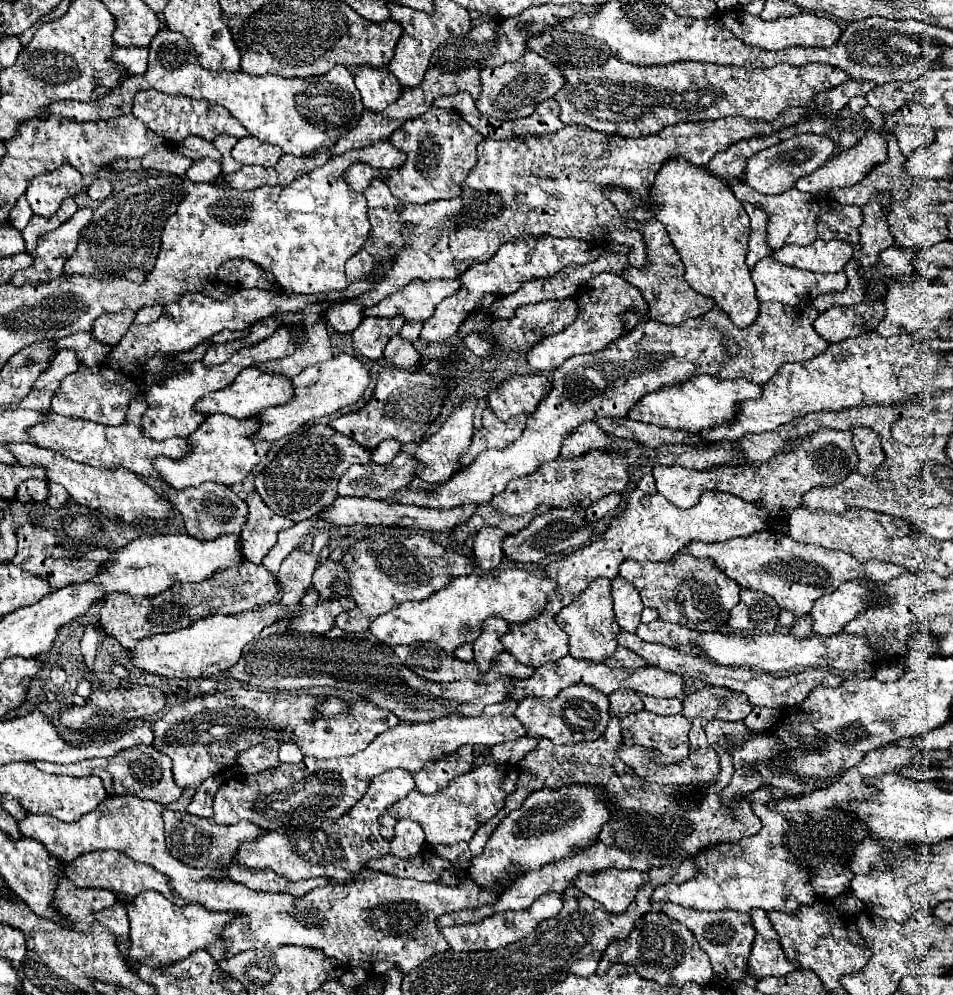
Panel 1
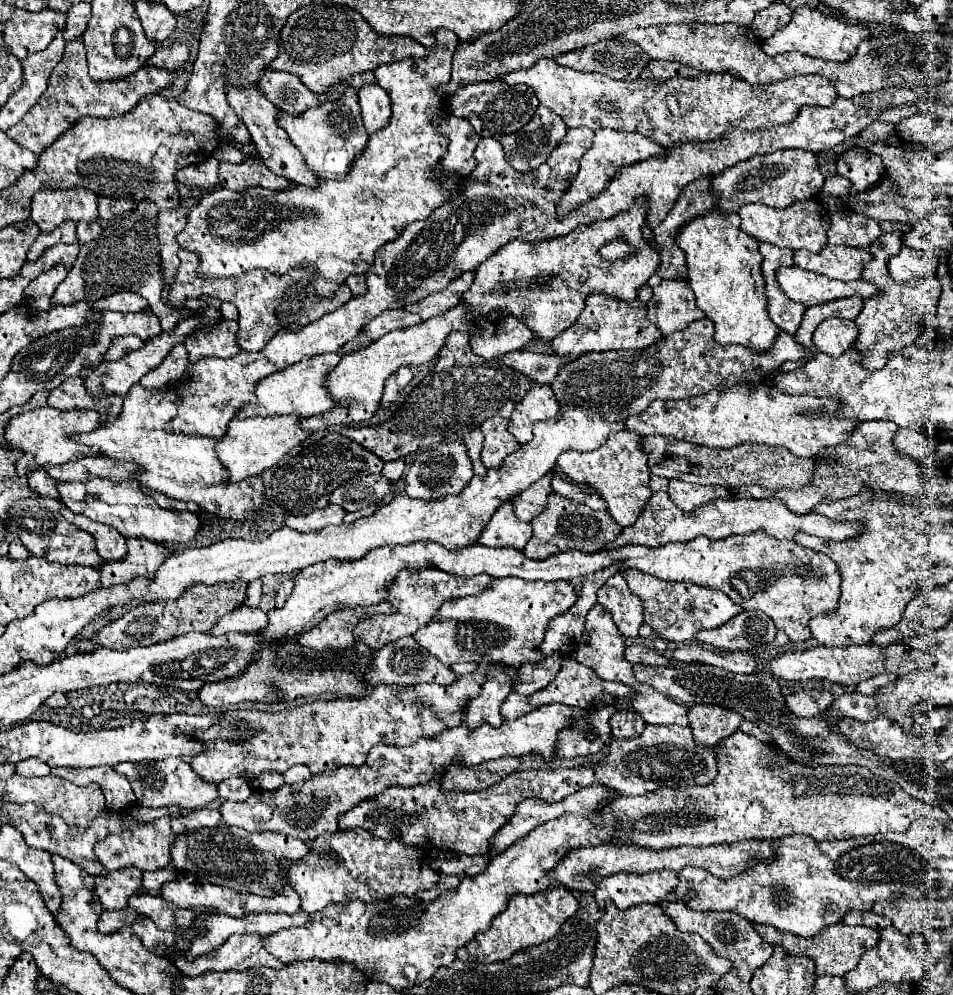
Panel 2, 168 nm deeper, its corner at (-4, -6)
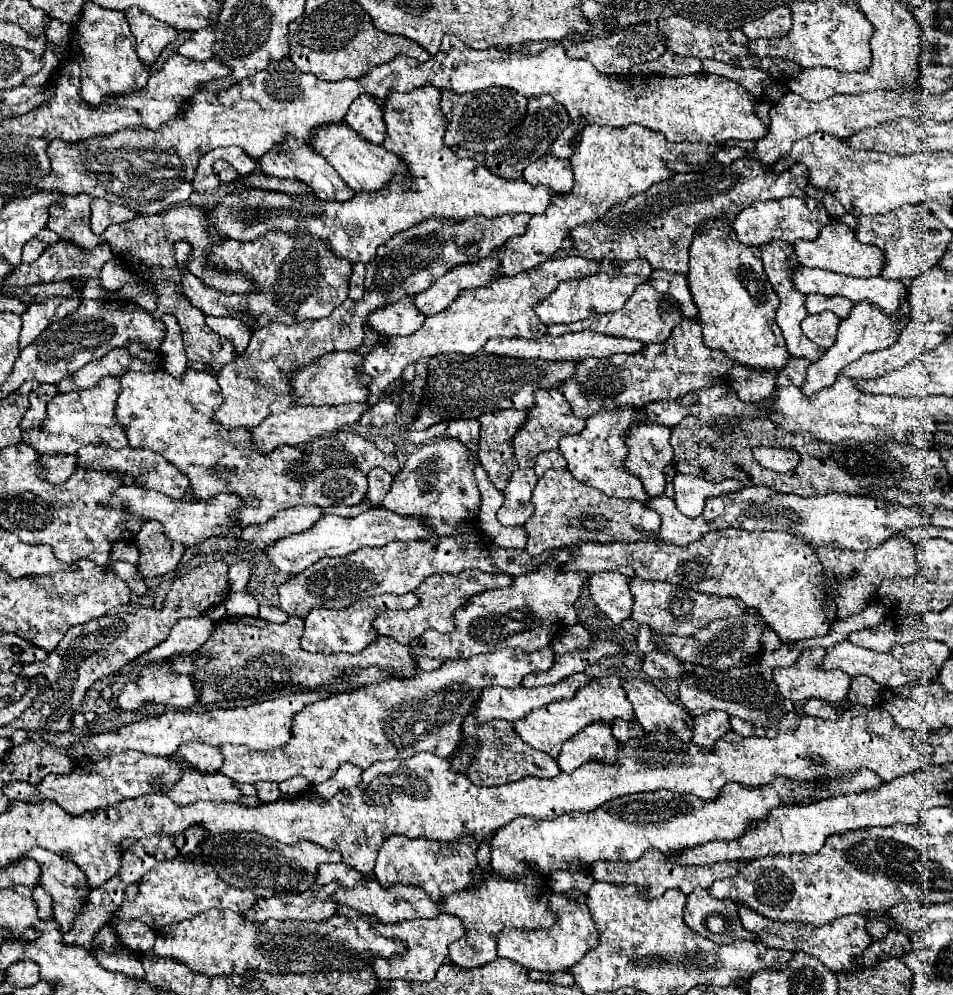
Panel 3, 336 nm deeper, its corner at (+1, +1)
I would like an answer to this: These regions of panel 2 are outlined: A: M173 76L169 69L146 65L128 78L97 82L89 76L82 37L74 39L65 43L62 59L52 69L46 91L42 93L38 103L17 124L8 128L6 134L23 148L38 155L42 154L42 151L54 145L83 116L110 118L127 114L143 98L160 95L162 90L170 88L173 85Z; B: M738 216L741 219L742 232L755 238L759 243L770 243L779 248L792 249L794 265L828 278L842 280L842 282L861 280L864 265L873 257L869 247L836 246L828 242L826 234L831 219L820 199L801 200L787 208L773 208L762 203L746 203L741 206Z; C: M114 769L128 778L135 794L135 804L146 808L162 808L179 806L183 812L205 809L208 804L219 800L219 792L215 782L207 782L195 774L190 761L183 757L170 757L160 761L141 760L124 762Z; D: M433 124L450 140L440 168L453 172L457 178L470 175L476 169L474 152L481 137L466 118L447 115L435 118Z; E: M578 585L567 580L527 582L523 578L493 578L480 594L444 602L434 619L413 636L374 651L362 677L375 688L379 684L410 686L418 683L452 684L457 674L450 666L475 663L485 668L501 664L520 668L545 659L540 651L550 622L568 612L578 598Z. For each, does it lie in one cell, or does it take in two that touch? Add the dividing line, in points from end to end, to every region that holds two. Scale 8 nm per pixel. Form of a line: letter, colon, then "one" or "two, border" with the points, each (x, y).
A: one
B: two, border (828, 243), (815, 252), (803, 248), (794, 251)
C: one
D: one
E: two, border (413, 636), (429, 653), (433, 654), (448, 667)

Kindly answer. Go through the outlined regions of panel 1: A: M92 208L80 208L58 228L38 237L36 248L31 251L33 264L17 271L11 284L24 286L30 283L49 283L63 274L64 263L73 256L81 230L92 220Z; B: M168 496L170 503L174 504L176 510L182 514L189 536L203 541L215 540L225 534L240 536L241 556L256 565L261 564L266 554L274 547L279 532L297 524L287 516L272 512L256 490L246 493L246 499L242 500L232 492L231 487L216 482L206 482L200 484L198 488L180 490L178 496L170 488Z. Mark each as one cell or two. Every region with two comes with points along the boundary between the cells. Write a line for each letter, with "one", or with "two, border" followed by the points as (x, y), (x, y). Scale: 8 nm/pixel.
A: one
B: two, border (245, 500), (247, 514), (246, 521), (239, 532), (240, 535)

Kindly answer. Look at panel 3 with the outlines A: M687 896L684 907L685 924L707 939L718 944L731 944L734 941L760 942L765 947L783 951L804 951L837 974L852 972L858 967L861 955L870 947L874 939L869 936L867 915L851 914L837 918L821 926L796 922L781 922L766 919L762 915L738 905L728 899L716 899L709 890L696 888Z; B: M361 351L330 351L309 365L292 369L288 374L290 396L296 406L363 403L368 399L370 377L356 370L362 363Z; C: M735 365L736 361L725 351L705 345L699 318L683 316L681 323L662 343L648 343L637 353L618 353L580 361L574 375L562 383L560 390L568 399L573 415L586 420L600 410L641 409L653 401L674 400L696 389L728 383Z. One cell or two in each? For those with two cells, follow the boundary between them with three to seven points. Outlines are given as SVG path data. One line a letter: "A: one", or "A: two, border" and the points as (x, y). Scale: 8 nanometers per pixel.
A: two, border (738, 906), (737, 912), (741, 924), (747, 930), (754, 933), (760, 941)
B: one
C: one

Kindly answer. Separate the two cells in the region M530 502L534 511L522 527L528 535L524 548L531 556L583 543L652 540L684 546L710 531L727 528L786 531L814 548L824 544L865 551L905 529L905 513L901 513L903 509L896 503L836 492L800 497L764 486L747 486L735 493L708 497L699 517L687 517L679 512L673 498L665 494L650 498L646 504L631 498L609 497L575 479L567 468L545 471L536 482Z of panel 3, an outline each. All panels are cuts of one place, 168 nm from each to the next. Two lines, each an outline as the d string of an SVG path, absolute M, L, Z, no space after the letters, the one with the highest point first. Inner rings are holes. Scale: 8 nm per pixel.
M567 468L545 471L536 482L530 502L534 511L522 527L528 535L524 548L531 556L583 543L649 541L661 525L658 513L646 504L631 498L609 497L575 479Z
M747 486L741 491L708 497L699 517L687 517L679 512L673 498L663 494L652 497L646 506L656 511L661 519L660 528L652 541L663 541L684 546L710 531L738 528L753 530L786 531L803 539L814 548L824 544L852 551L865 551L884 543L885 539L905 529L905 513L896 503L879 501L869 496L847 493L826 493L800 497L794 493L778 493L764 486Z

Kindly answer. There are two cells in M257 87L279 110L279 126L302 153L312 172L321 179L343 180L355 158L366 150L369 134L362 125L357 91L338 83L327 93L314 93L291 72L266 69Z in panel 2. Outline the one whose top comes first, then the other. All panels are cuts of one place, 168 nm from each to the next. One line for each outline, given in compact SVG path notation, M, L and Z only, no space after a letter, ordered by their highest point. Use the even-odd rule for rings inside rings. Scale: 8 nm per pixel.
M270 67L263 72L256 85L277 110L293 115L303 114L323 102L338 101L343 93L343 89L334 93L314 93L295 74Z
M338 83L329 93L343 89L338 101L323 102L318 107L306 110L303 114L293 115L279 111L279 126L288 133L290 141L302 153L302 156L312 172L321 179L343 180L355 158L366 150L369 134L362 125L357 91Z

